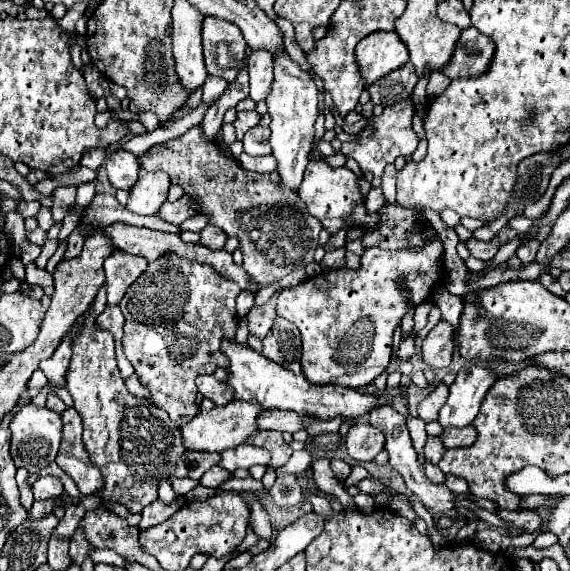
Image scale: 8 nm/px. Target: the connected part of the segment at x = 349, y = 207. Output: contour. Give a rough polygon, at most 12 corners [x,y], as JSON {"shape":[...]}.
{"shape":[[307,164],[299,196],[329,234],[361,226],[369,232],[377,214],[351,220],[365,208],[357,176]]}

